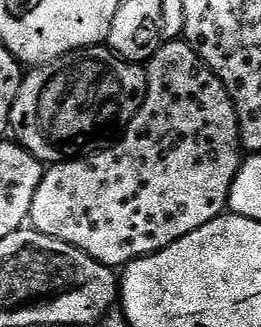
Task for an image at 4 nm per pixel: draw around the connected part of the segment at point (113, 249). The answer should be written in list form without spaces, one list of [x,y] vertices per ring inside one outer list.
[[[177,39],[160,44],[153,58],[147,61],[145,71],[147,73],[147,96],[143,100],[141,110],[137,110],[133,122],[127,131],[122,133],[118,143],[104,147],[90,156],[67,158],[62,161],[64,164],[48,167],[41,178],[41,186],[37,186],[37,194],[33,198],[29,217],[30,227],[36,232],[45,234],[49,238],[57,238],[61,242],[69,242],[69,246],[77,246],[77,250],[89,254],[89,258],[106,264],[112,270],[122,269],[132,260],[140,260],[142,256],[151,256],[155,252],[165,250],[165,246],[185,238],[185,234],[193,234],[193,230],[201,230],[205,222],[213,222],[218,216],[224,215],[231,202],[231,187],[245,159],[245,152],[239,138],[239,115],[229,98],[229,90],[225,90],[221,78],[217,78],[217,74],[213,74],[213,70],[205,66],[202,58],[186,42]]]

